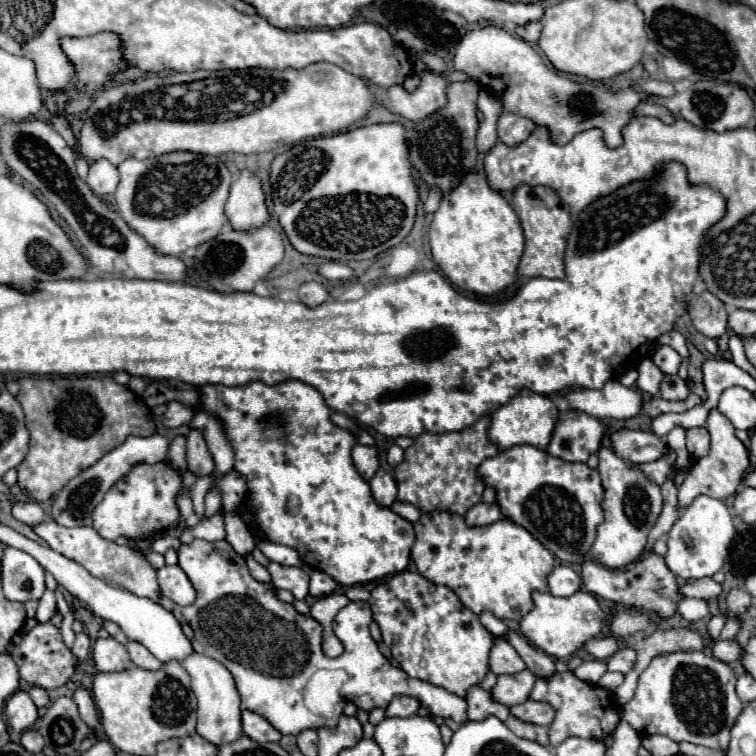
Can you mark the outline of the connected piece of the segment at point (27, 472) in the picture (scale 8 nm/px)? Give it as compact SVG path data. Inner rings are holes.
M110 375L22 377L16 399L26 413L26 427L30 431L28 453L16 467L18 485L28 499L38 503L48 501L80 471L122 445L128 435L148 437L156 433L150 409Z

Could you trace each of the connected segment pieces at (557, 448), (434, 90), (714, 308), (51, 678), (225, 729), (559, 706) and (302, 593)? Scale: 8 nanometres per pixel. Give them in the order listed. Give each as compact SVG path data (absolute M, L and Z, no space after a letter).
M572 409L560 411L546 451L552 457L564 461L586 463L590 453L596 453L600 449L606 429L608 427L604 421L588 413L572 411Z
M422 73L422 83L416 91L406 93L404 87L388 89L388 109L410 121L422 121L446 105L446 81L434 73Z
M710 291L698 293L688 303L688 315L692 319L692 325L710 339L718 339L726 331L728 313L724 309L724 303Z
M38 623L34 629L30 629L22 643L14 647L12 657L20 669L20 677L28 681L30 685L42 687L42 689L58 689L66 685L66 681L74 675L76 671L76 655L64 645L60 629L54 627L52 623Z
M192 653L182 661L182 667L188 671L194 687L194 695L198 701L198 723L196 723L196 733L204 739L208 739L214 745L226 745L232 743L242 735L242 725L240 725L240 695L236 691L234 679L230 671L214 661L212 657L206 657L202 653Z
M556 673L554 679L536 679L534 689L530 693L530 699L534 701L548 701L556 709L554 723L550 725L550 741L564 741L570 735L578 735L584 739L596 737L604 739L614 731L614 727L620 721L618 703L614 703L614 697L610 691L594 687L586 681L580 681L574 673Z
M270 563L268 573L272 577L272 585L276 589L290 591L296 599L304 599L308 595L308 575L298 567L284 567L280 563Z

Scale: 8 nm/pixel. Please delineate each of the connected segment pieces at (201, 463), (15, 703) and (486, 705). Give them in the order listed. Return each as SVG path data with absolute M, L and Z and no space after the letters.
M192 429L188 433L188 439L186 439L186 457L188 457L188 471L194 473L196 477L204 477L204 475L210 475L212 469L214 469L214 461L212 461L212 455L206 447L206 441L202 439L202 433Z
M16 691L8 701L6 701L6 723L16 731L22 733L26 729L30 729L36 719L38 719L38 709L34 705L34 701L30 699L30 695L26 691Z
M470 687L464 699L468 703L468 709L466 709L468 721L482 721L490 715L506 721L510 715L510 711L506 707L502 707L500 703L494 703L494 699L490 699L490 693L480 687Z

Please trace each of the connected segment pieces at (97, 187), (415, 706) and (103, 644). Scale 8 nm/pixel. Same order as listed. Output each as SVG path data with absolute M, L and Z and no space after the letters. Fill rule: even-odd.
M106 159L94 161L90 165L90 173L88 173L86 183L98 197L108 197L118 187L118 169Z
M408 695L402 697L394 697L392 703L386 709L388 717L412 717L416 711L420 709L420 701Z
M112 637L96 639L94 649L92 649L92 657L94 657L96 671L108 673L108 671L124 671L124 669L132 667L126 647Z

